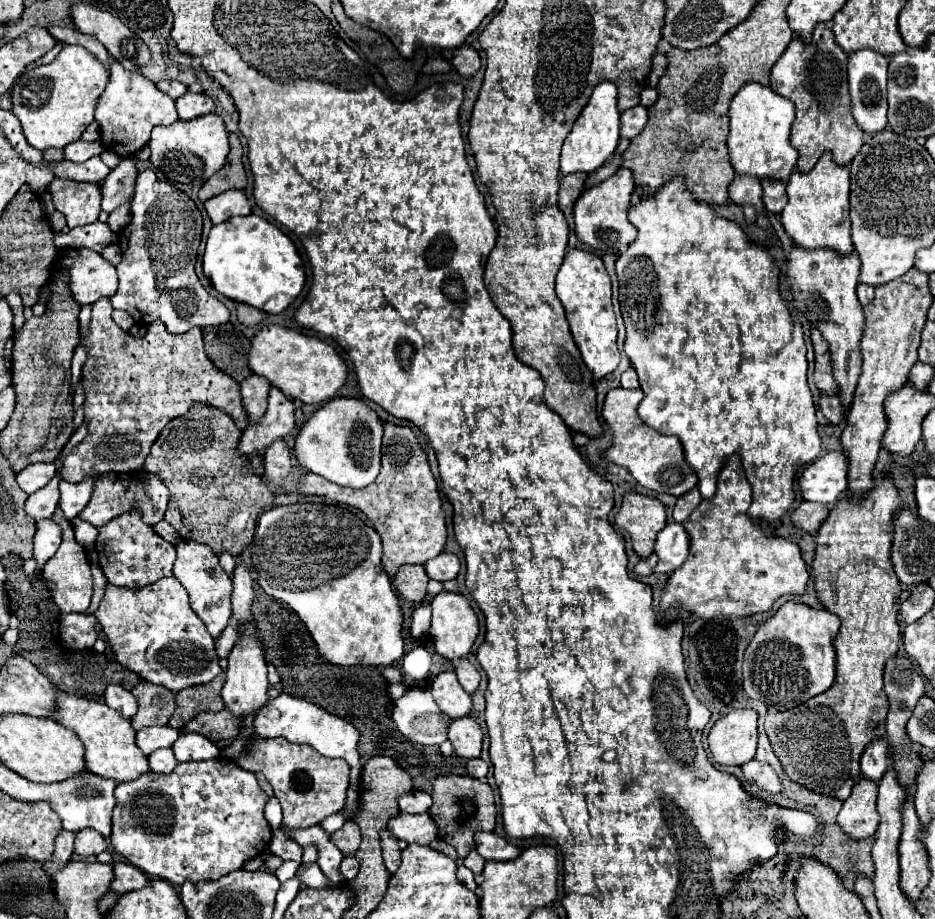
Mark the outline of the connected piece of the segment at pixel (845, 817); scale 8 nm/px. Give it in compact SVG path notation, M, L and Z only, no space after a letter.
M862 778L852 790L850 798L844 800L836 822L852 840L874 836L880 822L876 816L876 792L878 784Z

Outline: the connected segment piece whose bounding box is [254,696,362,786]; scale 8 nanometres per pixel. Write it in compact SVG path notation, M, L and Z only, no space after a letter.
M294 696L270 698L258 710L258 714L254 718L254 734L264 736L264 738L282 736L290 742L308 744L308 746L312 746L314 750L318 750L320 754L324 754L328 758L344 758L352 768L352 784L358 786L358 782L360 782L362 762L360 762L360 754L356 750L358 730L346 720L330 714L306 700L300 700L300 698L294 698Z

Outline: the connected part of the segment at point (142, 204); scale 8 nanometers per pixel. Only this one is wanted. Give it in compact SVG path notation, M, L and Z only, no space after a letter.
M152 170L140 172L132 198L132 220L118 234L122 262L116 266L120 286L110 298L112 306L144 324L162 320L172 334L228 322L230 310L208 294L194 272L200 240L202 214L190 196L158 180Z

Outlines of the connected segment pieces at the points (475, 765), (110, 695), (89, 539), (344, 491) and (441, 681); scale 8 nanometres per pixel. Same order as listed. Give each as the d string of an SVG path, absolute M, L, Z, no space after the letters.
M482 758L468 760L466 768L468 768L468 774L470 774L470 776L480 778L480 780L486 780L486 774L488 774L488 764L486 764Z
M110 684L104 692L104 702L122 712L124 718L132 718L136 712L138 712L138 706L136 706L136 698L132 696L132 692L128 692L126 688L122 688L120 684Z
M74 520L72 526L74 526L74 532L76 532L76 540L88 550L94 548L94 540L98 536L98 528L88 524L88 522L84 522L84 520Z
M390 422L384 424L382 470L374 484L360 490L350 490L309 472L299 478L298 489L306 497L326 496L338 504L348 504L362 510L382 536L382 566L388 576L394 576L404 564L424 564L426 560L438 556L446 544L446 520L440 508L442 502L436 478L430 472L426 452L420 448L414 432L406 426Z
M442 672L434 678L432 682L432 696L436 700L436 704L440 706L440 710L444 714L448 714L452 720L462 718L470 712L472 708L472 700L470 694L466 694L460 688L460 682L456 678L456 674L450 672Z

